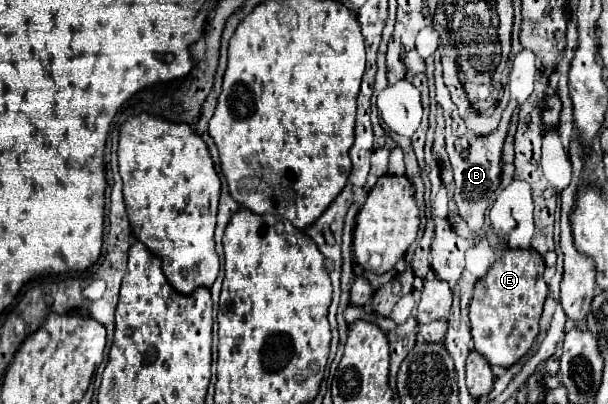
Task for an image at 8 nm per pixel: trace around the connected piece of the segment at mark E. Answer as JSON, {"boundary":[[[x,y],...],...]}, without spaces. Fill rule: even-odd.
{"boundary":[[[503,250],[499,260],[489,268],[485,278],[475,284],[469,304],[471,336],[475,350],[489,362],[503,368],[513,366],[527,354],[537,332],[547,284],[543,280],[545,262],[535,250]]]}

